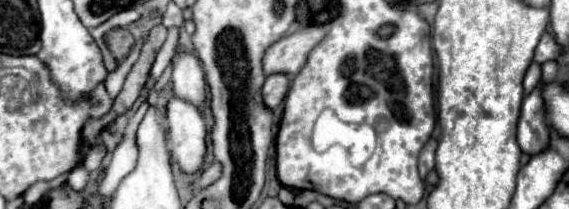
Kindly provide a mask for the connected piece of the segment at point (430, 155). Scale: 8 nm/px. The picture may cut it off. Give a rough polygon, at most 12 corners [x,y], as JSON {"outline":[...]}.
{"outline":[[436,139],[424,145],[420,153],[418,169],[420,177],[426,177],[434,169]]}

